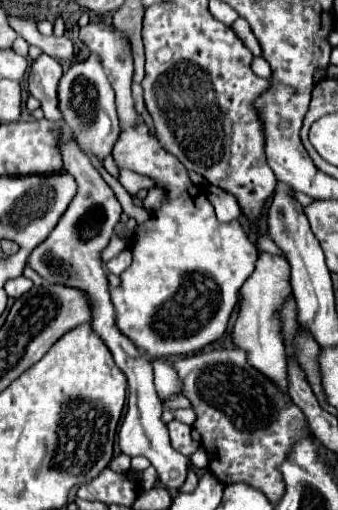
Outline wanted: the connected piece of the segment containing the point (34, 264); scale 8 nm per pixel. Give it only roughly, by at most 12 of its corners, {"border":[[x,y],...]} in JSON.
{"border":[[70,133],[78,195],[28,257],[50,283],[88,293],[92,329],[128,385],[152,363],[114,325],[106,267],[122,207]]}

